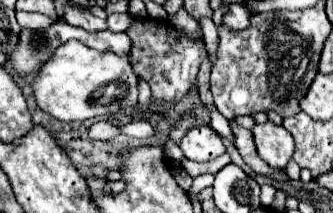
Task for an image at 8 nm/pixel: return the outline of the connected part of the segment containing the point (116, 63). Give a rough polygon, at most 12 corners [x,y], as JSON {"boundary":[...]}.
{"boundary":[[68,41],[36,75],[60,121],[138,103],[130,55]]}

